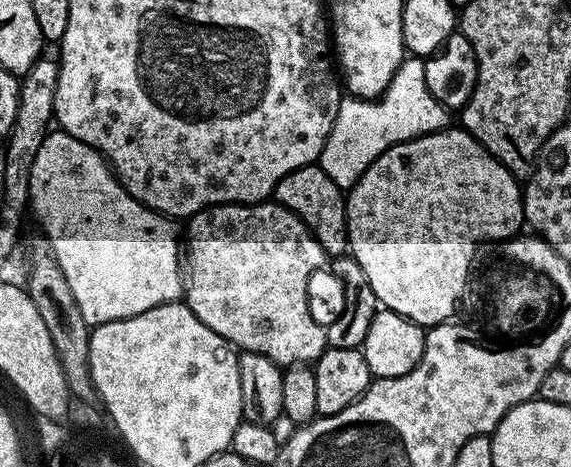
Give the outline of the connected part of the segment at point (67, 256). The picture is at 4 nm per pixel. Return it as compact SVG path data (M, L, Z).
M60 129L50 130L49 135L39 145L39 153L35 156L35 165L31 165L31 189L29 190L29 206L31 215L37 218L40 230L48 239L55 257L59 261L59 269L63 269L63 277L67 277L67 285L71 285L71 293L75 293L75 305L79 305L79 313L83 313L83 321L91 325L98 323L110 323L120 319L130 319L139 313L147 313L147 309L155 309L164 303L175 303L183 295L183 263L177 260L177 227L172 218L160 215L149 207L144 207L138 199L131 197L127 189L113 174L113 168L105 161L104 155L91 145L71 137L66 131Z

